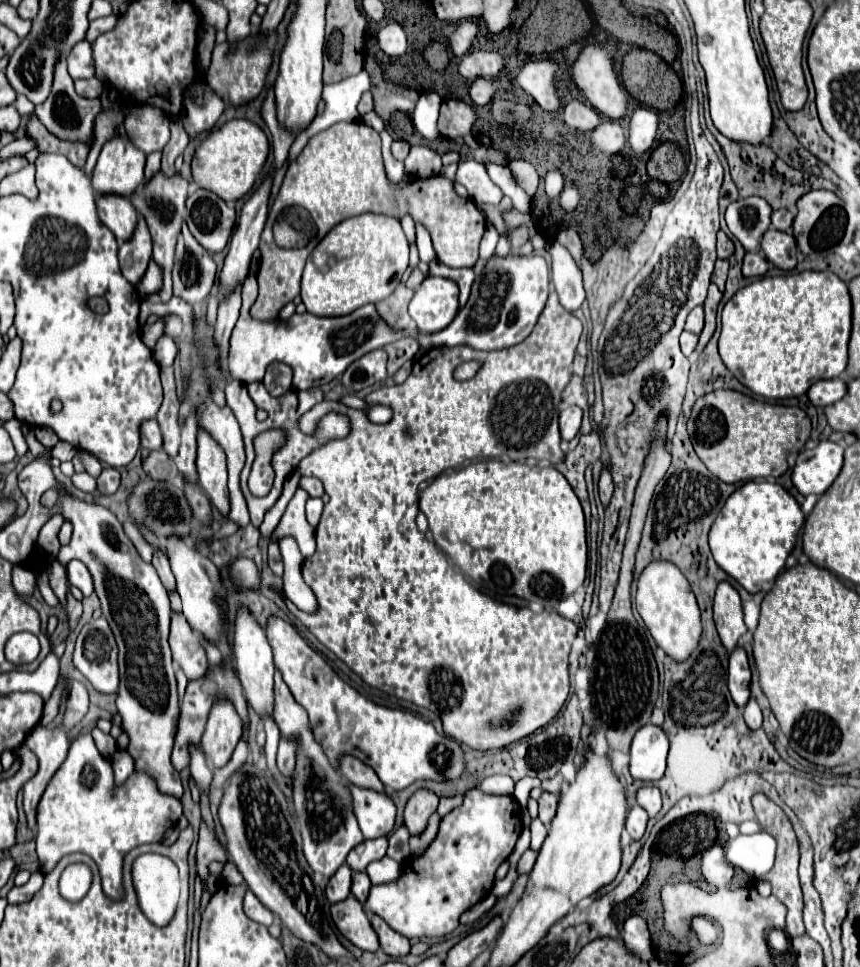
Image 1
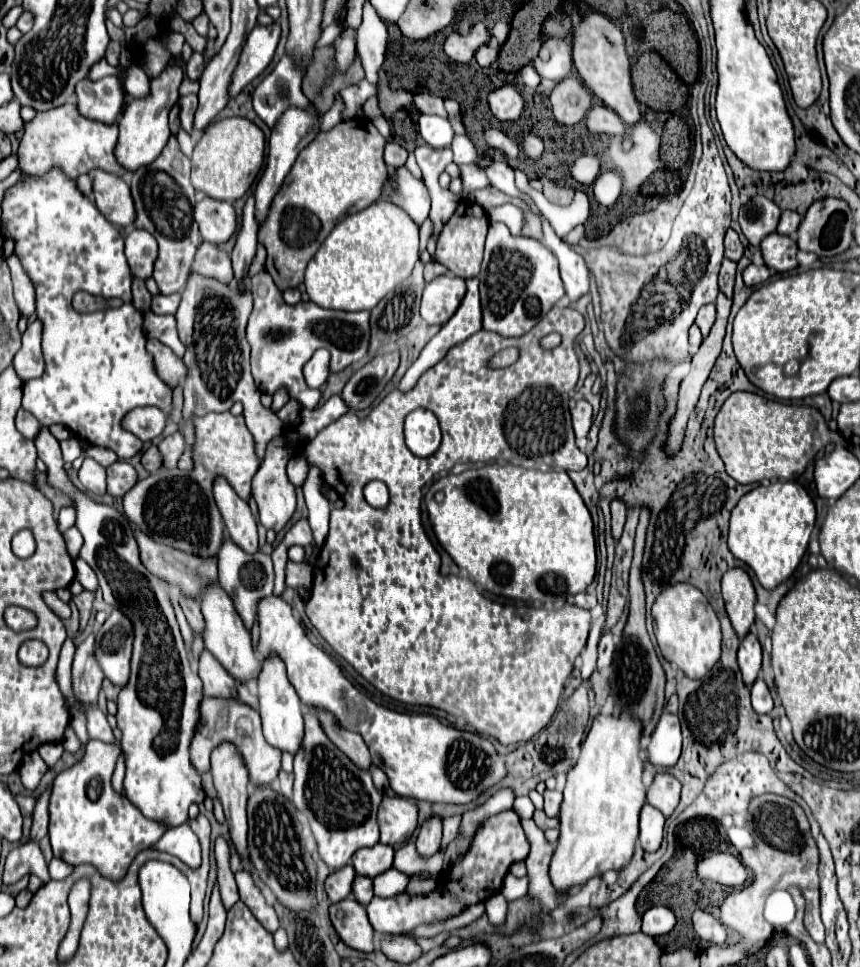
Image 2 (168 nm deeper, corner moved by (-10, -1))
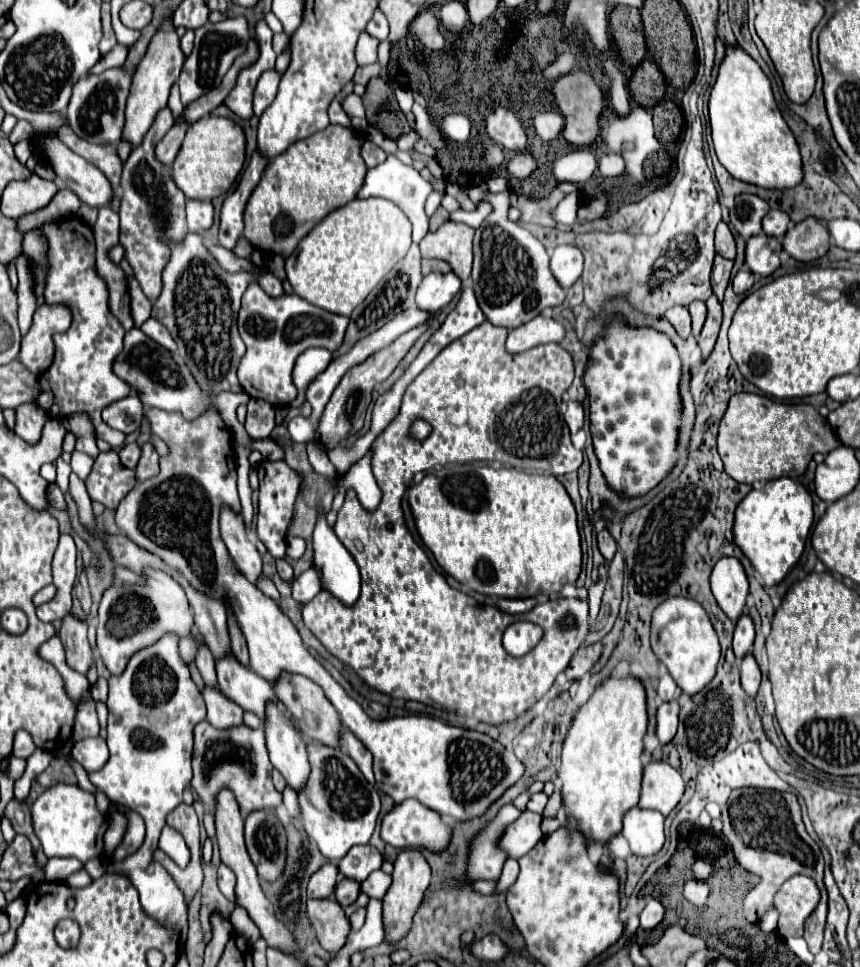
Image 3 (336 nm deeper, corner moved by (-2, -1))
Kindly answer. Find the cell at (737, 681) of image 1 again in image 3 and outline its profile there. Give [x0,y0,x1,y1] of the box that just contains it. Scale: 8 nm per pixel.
[733,615,755,659]

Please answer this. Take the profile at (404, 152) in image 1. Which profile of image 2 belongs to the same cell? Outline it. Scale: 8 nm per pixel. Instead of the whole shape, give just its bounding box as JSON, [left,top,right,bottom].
[383,143,407,169]

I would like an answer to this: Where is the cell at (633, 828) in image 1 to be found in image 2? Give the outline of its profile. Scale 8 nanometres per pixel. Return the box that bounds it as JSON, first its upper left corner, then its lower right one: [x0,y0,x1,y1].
[639,803,665,851]

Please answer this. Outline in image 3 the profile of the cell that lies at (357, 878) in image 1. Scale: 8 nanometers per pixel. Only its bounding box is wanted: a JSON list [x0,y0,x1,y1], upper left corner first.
[335,877,361,907]

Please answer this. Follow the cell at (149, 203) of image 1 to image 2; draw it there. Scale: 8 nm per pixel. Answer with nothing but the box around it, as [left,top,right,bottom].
[131,135,201,295]

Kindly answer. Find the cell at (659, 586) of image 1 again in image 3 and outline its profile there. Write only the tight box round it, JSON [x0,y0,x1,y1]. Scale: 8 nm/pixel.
[653,597,721,695]

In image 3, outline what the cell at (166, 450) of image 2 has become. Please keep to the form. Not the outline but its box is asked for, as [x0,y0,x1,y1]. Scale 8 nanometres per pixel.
[135,443,159,481]

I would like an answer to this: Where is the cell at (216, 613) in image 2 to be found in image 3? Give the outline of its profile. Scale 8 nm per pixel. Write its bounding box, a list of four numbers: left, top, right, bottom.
[215,653,275,717]

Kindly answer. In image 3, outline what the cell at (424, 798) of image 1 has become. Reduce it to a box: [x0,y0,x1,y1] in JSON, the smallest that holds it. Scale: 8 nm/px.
[383,849,431,943]

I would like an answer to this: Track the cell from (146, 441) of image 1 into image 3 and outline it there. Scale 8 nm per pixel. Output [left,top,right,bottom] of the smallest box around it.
[103,397,143,435]

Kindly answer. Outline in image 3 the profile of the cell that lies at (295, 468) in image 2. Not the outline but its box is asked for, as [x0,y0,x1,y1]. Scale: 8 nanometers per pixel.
[249,438,285,461]

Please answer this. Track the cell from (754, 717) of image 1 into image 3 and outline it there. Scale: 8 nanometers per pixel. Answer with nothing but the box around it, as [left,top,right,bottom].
[741,653,761,697]

